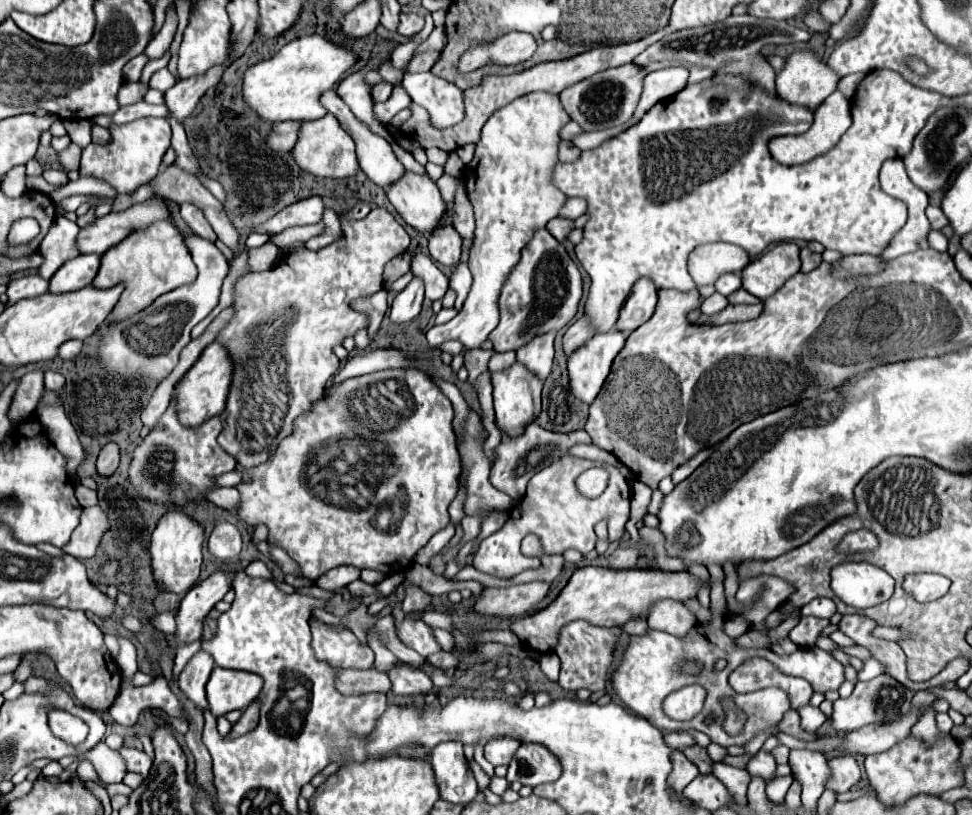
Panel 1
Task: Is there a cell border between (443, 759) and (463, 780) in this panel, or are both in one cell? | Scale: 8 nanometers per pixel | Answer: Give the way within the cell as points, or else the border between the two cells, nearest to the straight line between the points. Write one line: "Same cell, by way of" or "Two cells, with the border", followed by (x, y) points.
Same cell, by way of (455, 780)

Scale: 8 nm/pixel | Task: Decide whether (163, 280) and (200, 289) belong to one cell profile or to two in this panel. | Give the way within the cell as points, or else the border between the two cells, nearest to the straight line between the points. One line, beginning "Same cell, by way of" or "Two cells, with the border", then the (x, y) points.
Two cells, with the border (125, 319), (145, 309), (158, 297), (164, 295), (164, 293), (169, 293), (184, 285), (191, 285), (197, 279), (197, 267), (184, 241), (184, 233)

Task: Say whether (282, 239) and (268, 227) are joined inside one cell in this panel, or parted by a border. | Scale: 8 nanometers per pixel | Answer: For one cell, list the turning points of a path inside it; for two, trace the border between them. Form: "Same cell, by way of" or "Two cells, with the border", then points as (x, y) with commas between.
Two cells, with the border (275, 234), (281, 233), (282, 231), (285, 231), (287, 228), (292, 228), (295, 226), (313, 225), (319, 223), (322, 220)

